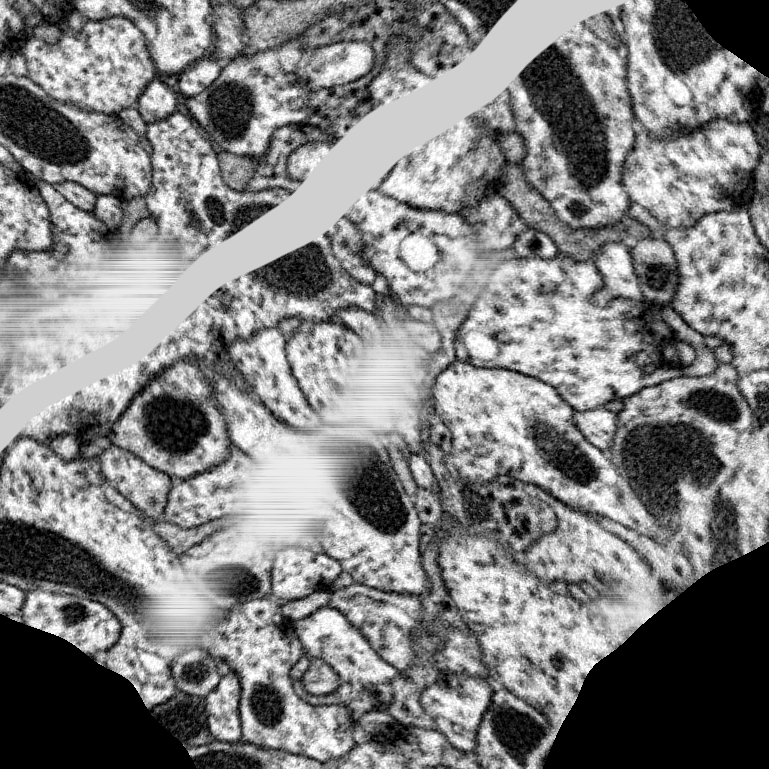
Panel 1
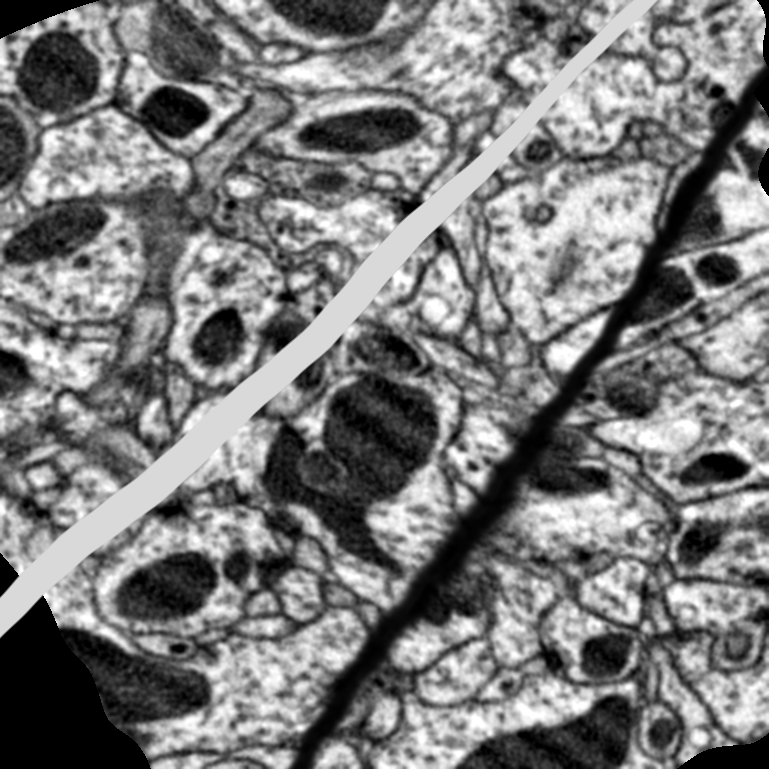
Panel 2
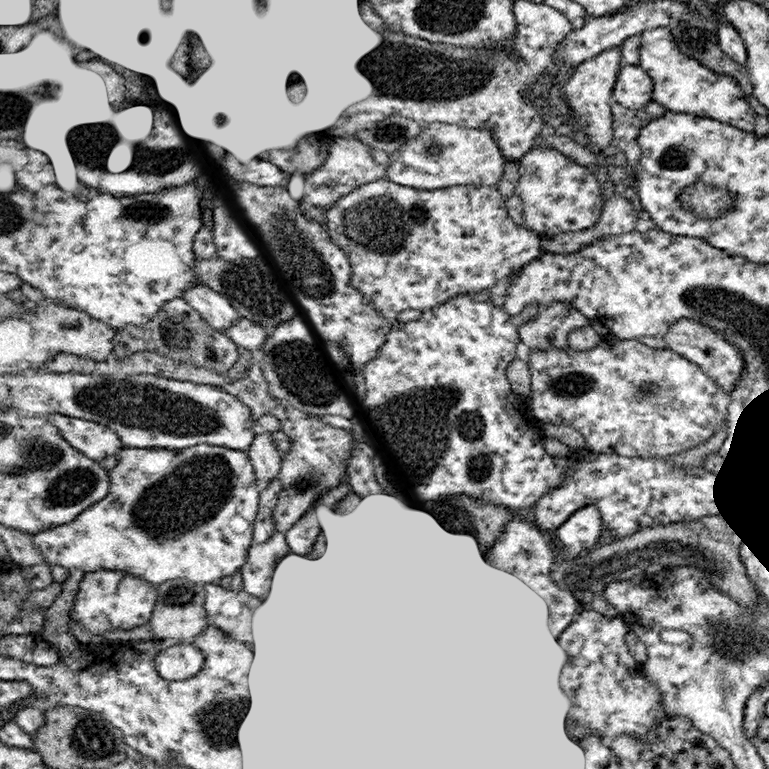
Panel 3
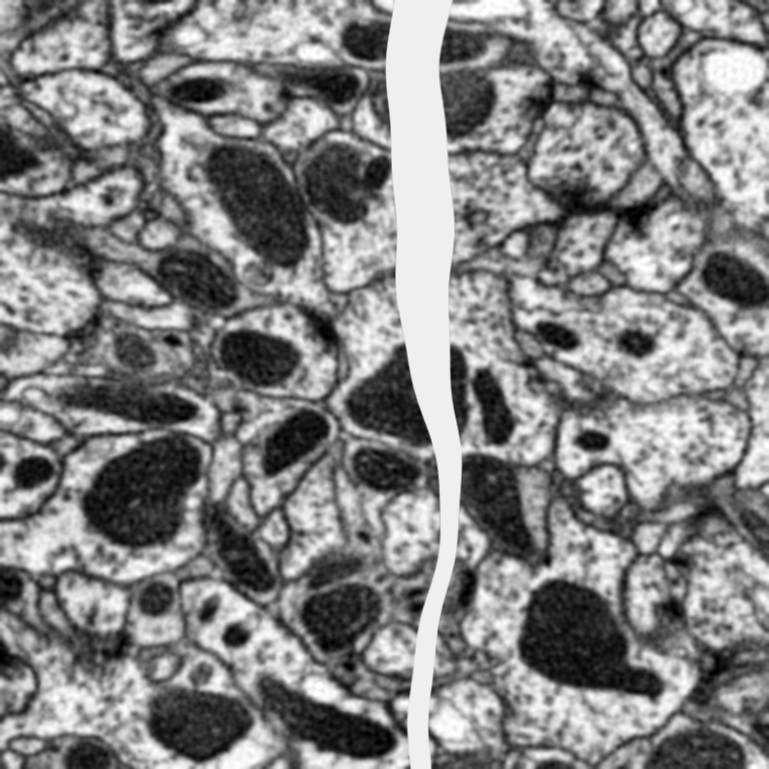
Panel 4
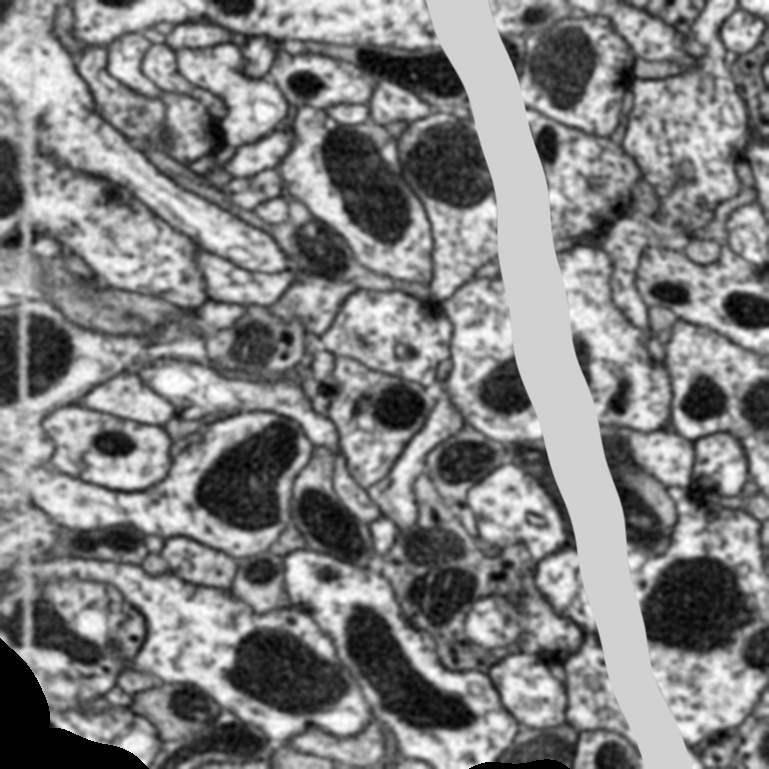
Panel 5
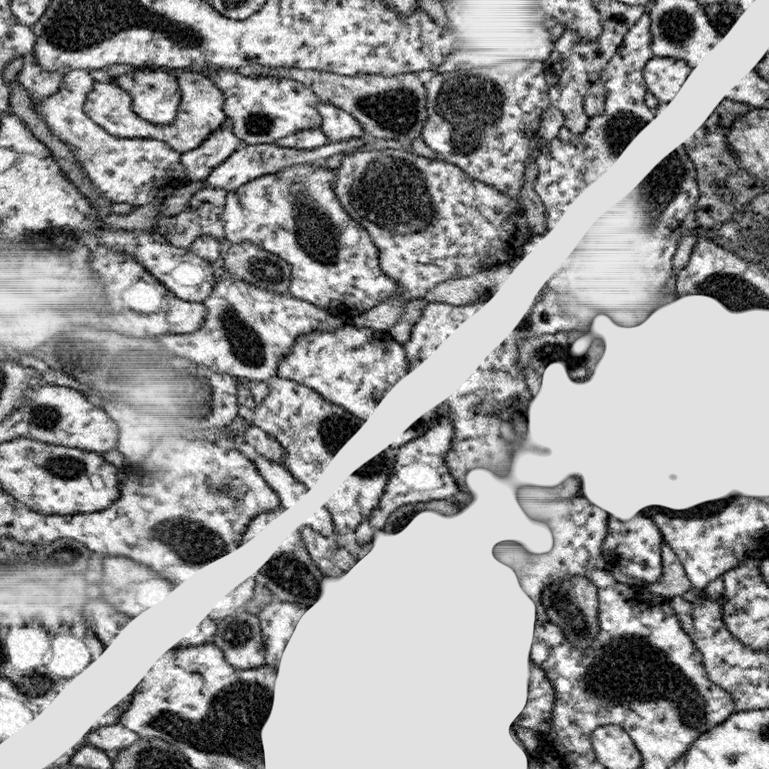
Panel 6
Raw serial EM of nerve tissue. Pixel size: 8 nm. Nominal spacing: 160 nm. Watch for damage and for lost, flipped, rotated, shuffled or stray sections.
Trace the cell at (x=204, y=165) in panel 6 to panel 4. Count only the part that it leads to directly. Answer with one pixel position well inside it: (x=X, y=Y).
(x=99, y=114)

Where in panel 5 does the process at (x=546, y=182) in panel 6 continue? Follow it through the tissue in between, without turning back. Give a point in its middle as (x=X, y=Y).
(x=684, y=135)

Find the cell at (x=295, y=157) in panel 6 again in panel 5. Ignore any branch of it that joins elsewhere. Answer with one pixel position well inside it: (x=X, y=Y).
(x=251, y=159)

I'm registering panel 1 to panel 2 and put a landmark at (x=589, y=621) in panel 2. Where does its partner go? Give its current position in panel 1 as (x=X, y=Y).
(x=257, y=561)

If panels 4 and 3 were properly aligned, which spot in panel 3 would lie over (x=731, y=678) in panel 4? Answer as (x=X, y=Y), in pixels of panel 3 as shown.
(x=677, y=746)

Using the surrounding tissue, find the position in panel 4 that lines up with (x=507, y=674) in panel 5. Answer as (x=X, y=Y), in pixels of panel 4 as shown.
(x=440, y=693)

